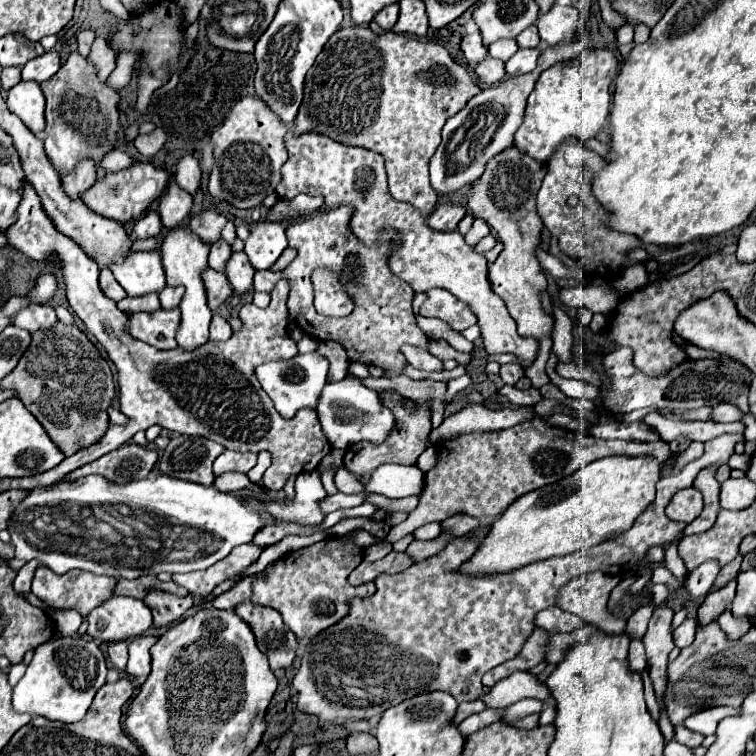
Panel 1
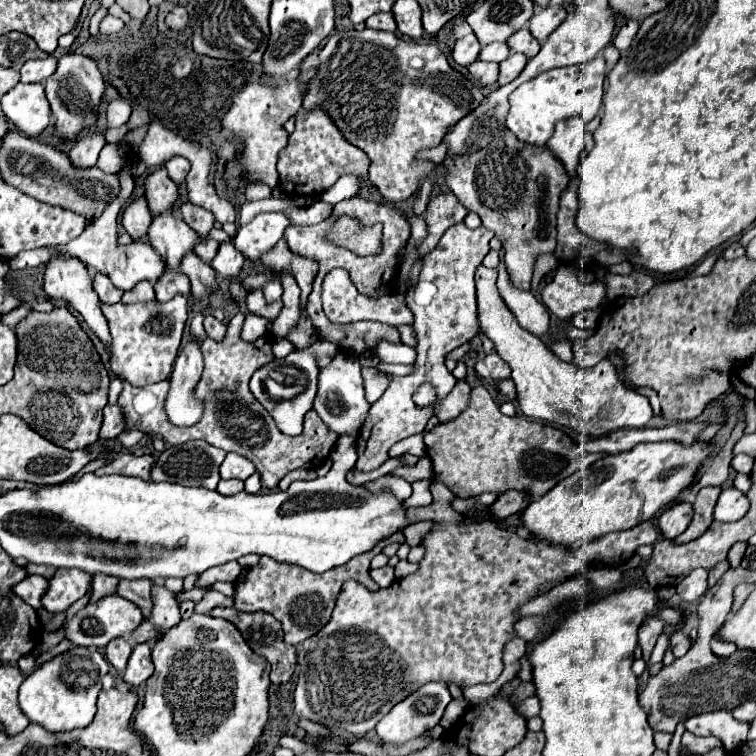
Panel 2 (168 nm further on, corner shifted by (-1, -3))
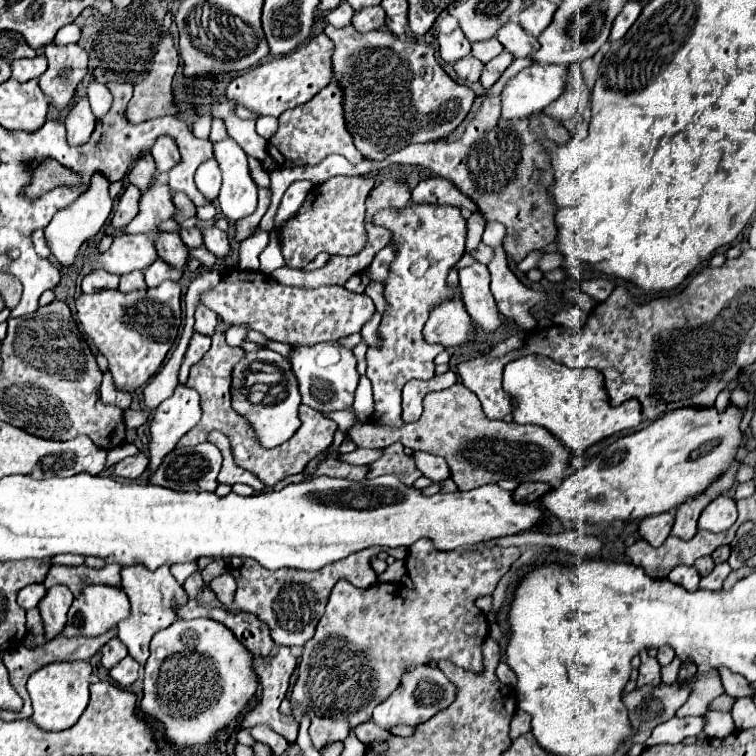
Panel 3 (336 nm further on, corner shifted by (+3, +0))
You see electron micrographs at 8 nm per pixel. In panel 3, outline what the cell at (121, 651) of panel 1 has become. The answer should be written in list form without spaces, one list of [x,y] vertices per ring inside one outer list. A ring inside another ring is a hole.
[[[114,637],[110,643],[106,643],[102,647],[100,653],[102,653],[102,665],[106,669],[112,669],[118,661],[122,661],[128,655],[128,649],[126,649],[126,645],[118,637]]]

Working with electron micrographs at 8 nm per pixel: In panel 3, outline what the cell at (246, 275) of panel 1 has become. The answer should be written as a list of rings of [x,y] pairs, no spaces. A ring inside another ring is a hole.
[[[206,227],[202,229],[202,237],[204,237],[204,245],[218,257],[222,259],[228,249],[230,249],[230,241],[228,241],[228,235],[216,227]]]

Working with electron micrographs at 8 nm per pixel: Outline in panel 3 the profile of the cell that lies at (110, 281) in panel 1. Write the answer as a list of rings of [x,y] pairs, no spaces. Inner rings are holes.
[[[94,269],[82,279],[82,291],[84,293],[96,293],[102,289],[118,289],[118,275],[108,273],[104,269]]]

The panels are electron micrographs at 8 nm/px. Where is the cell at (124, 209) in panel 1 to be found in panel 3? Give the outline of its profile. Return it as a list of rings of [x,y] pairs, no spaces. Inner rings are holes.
[[[44,161],[42,165],[34,167],[32,183],[26,187],[26,197],[38,199],[42,193],[46,193],[54,187],[60,187],[60,185],[72,187],[78,181],[80,181],[80,177],[76,173],[72,173],[70,169],[62,167],[58,161]]]

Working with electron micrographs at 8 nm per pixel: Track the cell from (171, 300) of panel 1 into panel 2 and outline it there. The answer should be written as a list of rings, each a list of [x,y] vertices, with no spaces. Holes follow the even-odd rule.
[[[166,268],[158,284],[154,284],[154,292],[156,292],[158,302],[172,300],[178,294],[190,296],[190,282],[182,272],[172,272],[170,268]]]

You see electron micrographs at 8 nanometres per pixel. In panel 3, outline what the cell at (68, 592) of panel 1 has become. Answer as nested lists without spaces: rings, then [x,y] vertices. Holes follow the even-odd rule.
[[[54,585],[48,589],[46,597],[38,603],[42,623],[44,623],[44,639],[50,641],[58,637],[66,625],[66,613],[74,601],[74,595],[64,585]]]

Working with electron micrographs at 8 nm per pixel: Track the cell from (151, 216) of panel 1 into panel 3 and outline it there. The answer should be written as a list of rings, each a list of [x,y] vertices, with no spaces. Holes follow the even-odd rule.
[[[134,185],[124,187],[124,191],[118,197],[118,203],[114,207],[114,215],[112,215],[112,227],[114,229],[122,229],[124,225],[128,225],[136,217],[138,201],[140,201],[140,189]]]

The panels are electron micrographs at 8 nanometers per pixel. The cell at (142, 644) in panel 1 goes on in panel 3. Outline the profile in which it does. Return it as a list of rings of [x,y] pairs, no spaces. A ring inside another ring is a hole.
[[[126,655],[118,665],[110,669],[110,677],[122,687],[132,685],[138,679],[138,673],[140,673],[140,663],[134,661],[130,655]]]

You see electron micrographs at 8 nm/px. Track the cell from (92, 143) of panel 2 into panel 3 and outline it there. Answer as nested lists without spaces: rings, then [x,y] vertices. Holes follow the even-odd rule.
[[[80,97],[70,109],[64,119],[64,125],[68,129],[68,143],[70,145],[82,145],[90,139],[90,133],[94,131],[96,117],[90,109],[88,97]]]

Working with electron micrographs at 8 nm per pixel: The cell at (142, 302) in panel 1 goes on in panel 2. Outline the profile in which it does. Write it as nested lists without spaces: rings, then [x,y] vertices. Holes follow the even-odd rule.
[[[138,282],[132,290],[124,292],[122,296],[122,302],[124,304],[134,304],[134,302],[154,302],[156,296],[154,296],[154,288],[150,282]]]

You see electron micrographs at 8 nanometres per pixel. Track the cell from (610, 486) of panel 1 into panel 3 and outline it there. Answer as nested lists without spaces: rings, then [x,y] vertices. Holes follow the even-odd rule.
[[[732,403],[718,413],[710,409],[678,409],[678,413],[666,413],[658,421],[650,423],[642,431],[616,439],[604,451],[600,451],[584,469],[572,473],[562,481],[558,489],[552,489],[542,497],[542,505],[561,522],[570,522],[575,529],[585,532],[586,525],[612,523],[612,521],[632,521],[650,515],[660,515],[678,507],[680,503],[700,495],[714,483],[738,457],[738,449],[746,447],[744,435],[740,431],[740,421],[744,411]]]

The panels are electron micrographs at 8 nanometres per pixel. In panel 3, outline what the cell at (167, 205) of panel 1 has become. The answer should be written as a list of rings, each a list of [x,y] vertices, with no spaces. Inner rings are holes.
[[[142,153],[142,157],[136,161],[136,165],[128,173],[128,181],[136,185],[140,191],[146,191],[150,187],[150,181],[156,173],[156,165],[150,153]]]

